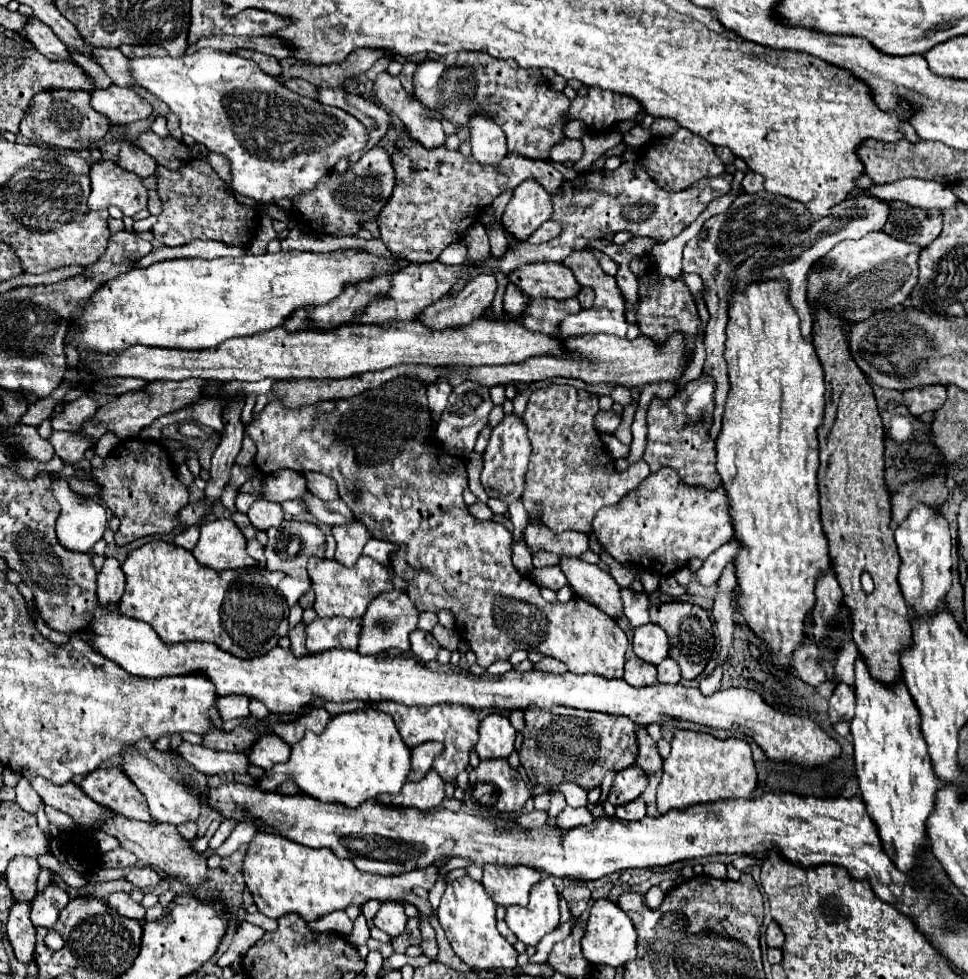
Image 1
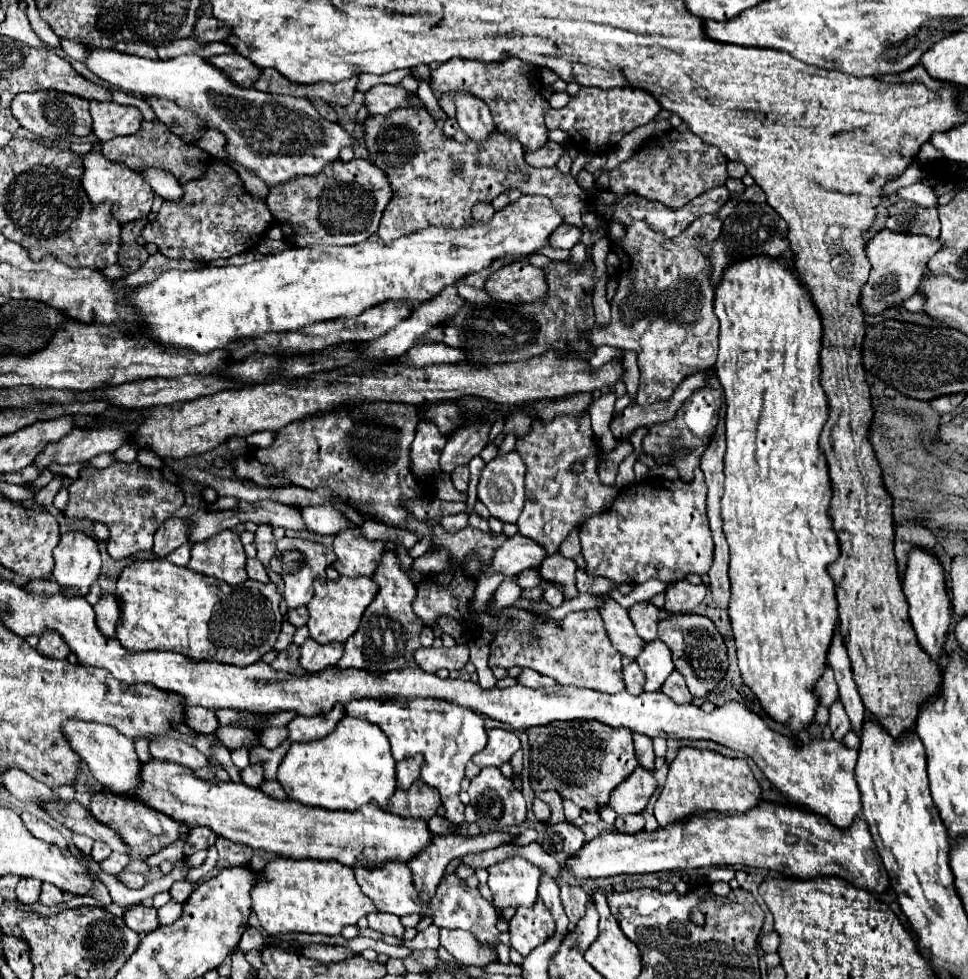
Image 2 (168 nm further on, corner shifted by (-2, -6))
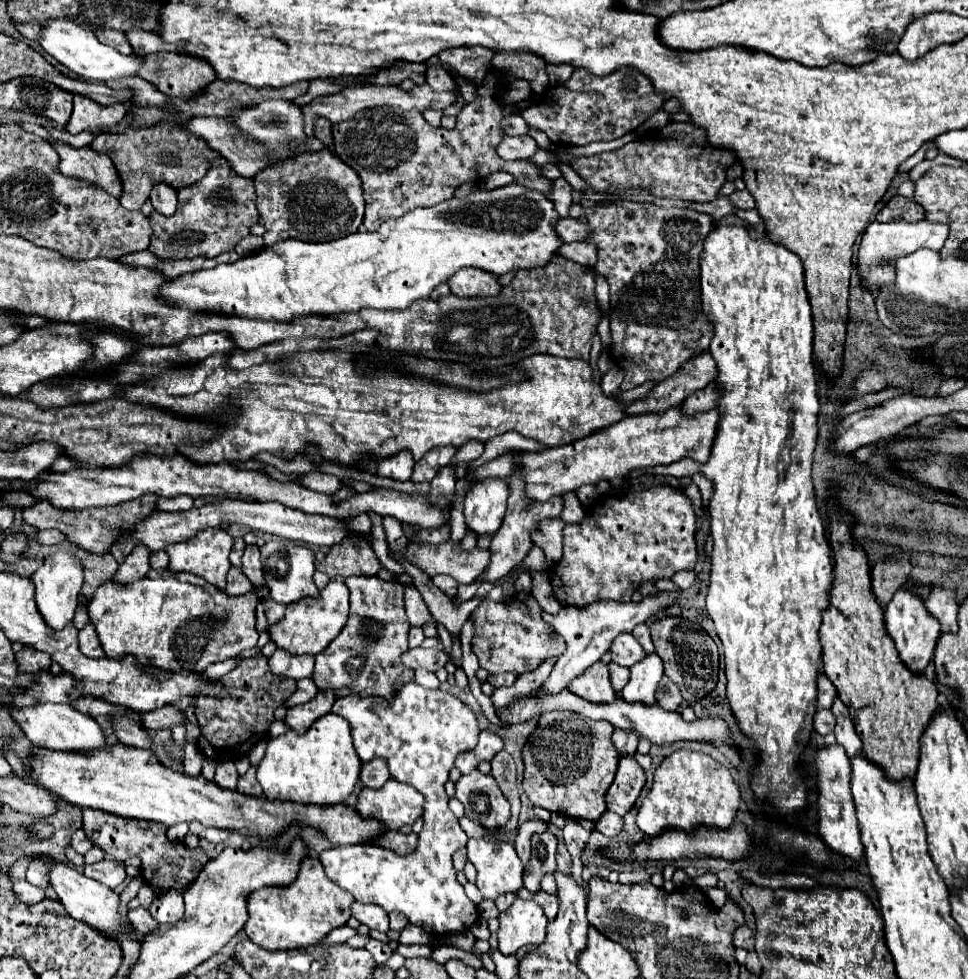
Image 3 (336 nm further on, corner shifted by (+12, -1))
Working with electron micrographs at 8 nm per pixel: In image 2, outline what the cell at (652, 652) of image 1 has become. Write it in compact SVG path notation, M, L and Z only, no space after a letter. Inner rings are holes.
M660 640L646 642L644 644L644 650L642 650L640 658L636 658L636 662L644 670L644 674L646 674L646 686L644 686L646 692L660 690L660 686L664 684L664 680L674 670L672 652Z

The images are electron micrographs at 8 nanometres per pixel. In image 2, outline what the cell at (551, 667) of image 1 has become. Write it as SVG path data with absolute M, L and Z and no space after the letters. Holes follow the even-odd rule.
M524 668L522 674L518 676L518 684L528 686L528 688L544 688L544 686L556 686L558 682L554 678L548 678L544 674L536 674L530 668Z

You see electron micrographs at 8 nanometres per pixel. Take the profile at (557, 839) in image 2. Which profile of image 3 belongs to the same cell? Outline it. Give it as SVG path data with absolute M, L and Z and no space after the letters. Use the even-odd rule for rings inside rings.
M550 831L532 837L530 863L524 867L524 887L530 893L538 893L542 877L556 871L556 847L558 841Z

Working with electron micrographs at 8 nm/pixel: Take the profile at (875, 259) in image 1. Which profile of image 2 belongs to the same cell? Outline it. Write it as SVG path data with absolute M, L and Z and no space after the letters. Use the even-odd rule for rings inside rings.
M880 230L874 238L866 244L866 256L870 258L872 270L870 280L864 284L860 294L860 308L870 314L882 314L886 308L896 306L904 300L908 300L912 294L916 294L920 280L924 278L924 270L928 260L938 252L940 242L930 240L926 236L904 236L890 230Z

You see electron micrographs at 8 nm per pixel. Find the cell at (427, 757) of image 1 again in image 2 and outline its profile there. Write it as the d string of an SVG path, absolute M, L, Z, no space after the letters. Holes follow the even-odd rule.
M418 754L418 756L410 756L396 764L396 780L398 780L400 790L408 790L408 786L412 786L412 782L416 782L420 778L422 760L424 760L424 756Z

